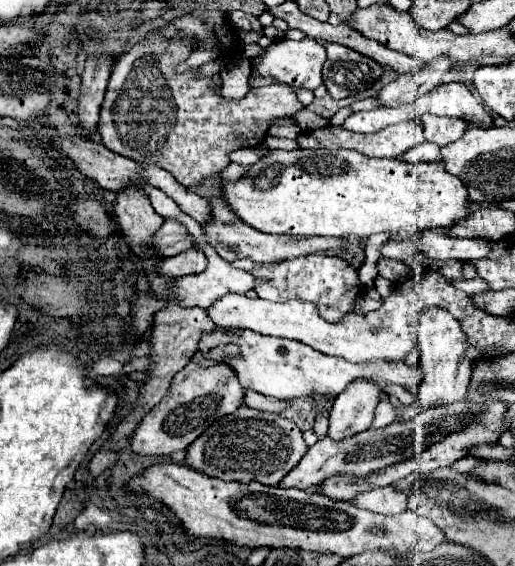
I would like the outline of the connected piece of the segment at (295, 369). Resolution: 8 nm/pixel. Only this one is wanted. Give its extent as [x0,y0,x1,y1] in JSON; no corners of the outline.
[199,327,421,399]

